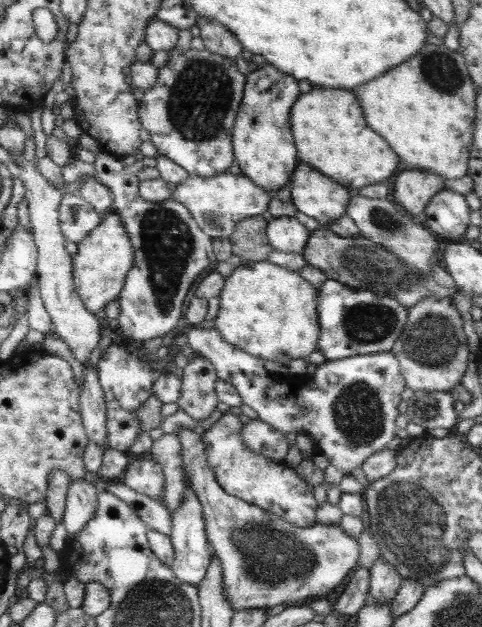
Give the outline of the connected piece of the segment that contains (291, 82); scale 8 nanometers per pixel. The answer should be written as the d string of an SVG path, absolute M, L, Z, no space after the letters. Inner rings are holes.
M265 63L246 75L246 88L242 92L242 102L234 122L235 160L241 173L250 177L259 188L263 188L263 192L267 190L275 196L275 192L291 180L291 172L299 161L291 142L289 111L300 93L297 81L292 76L277 72L270 64ZM262 76L267 76L271 85L260 92L255 88L255 82Z

